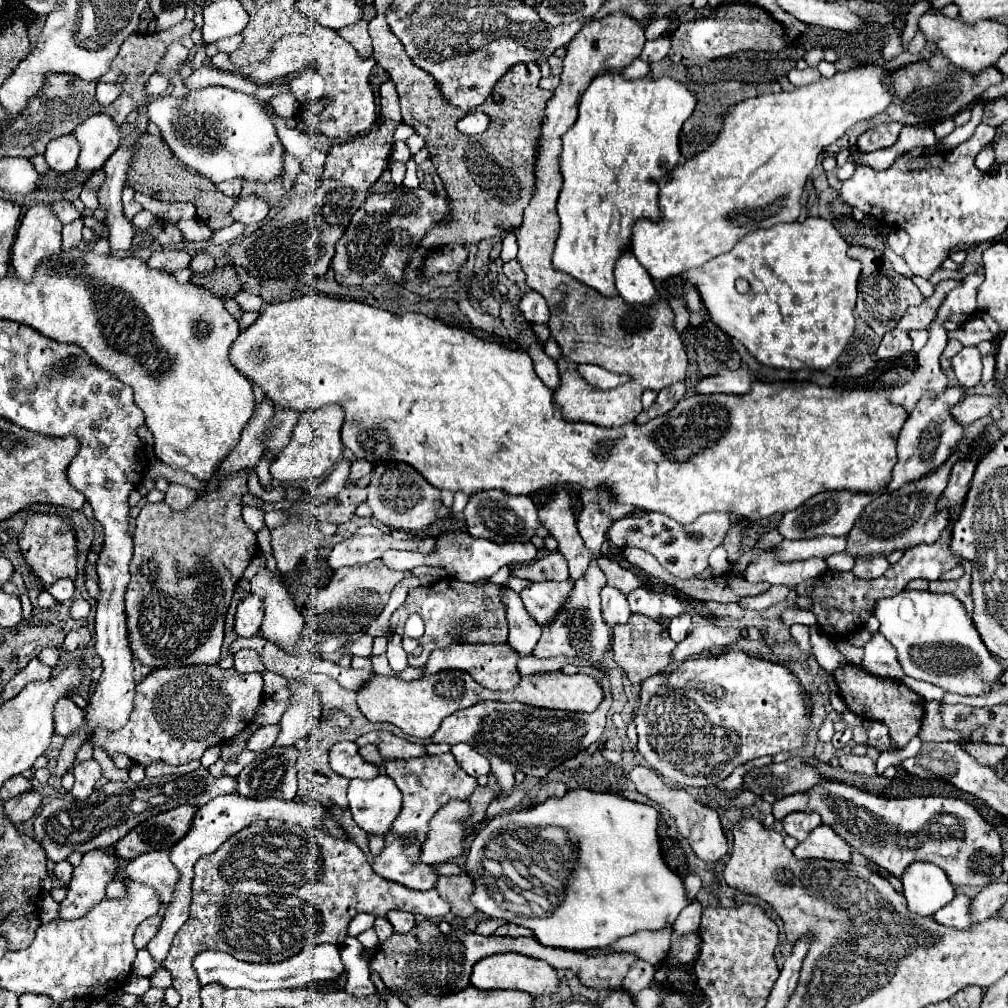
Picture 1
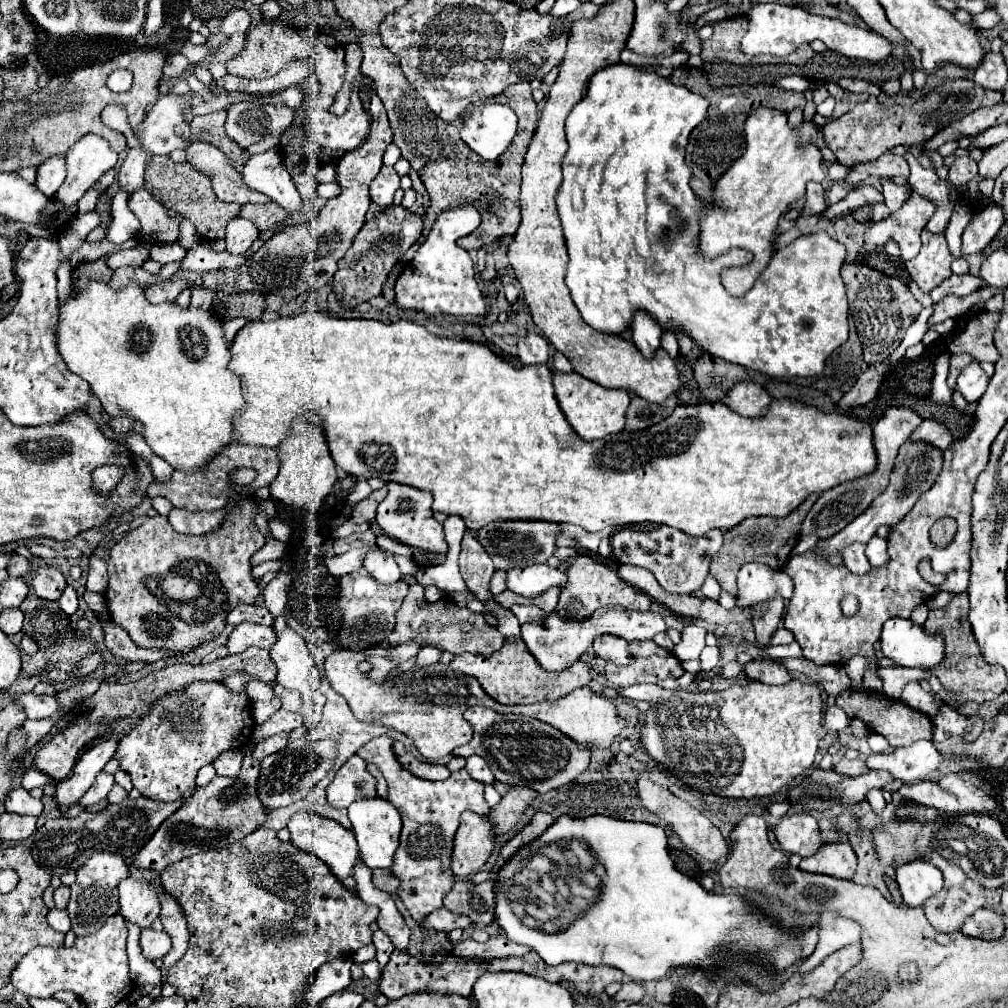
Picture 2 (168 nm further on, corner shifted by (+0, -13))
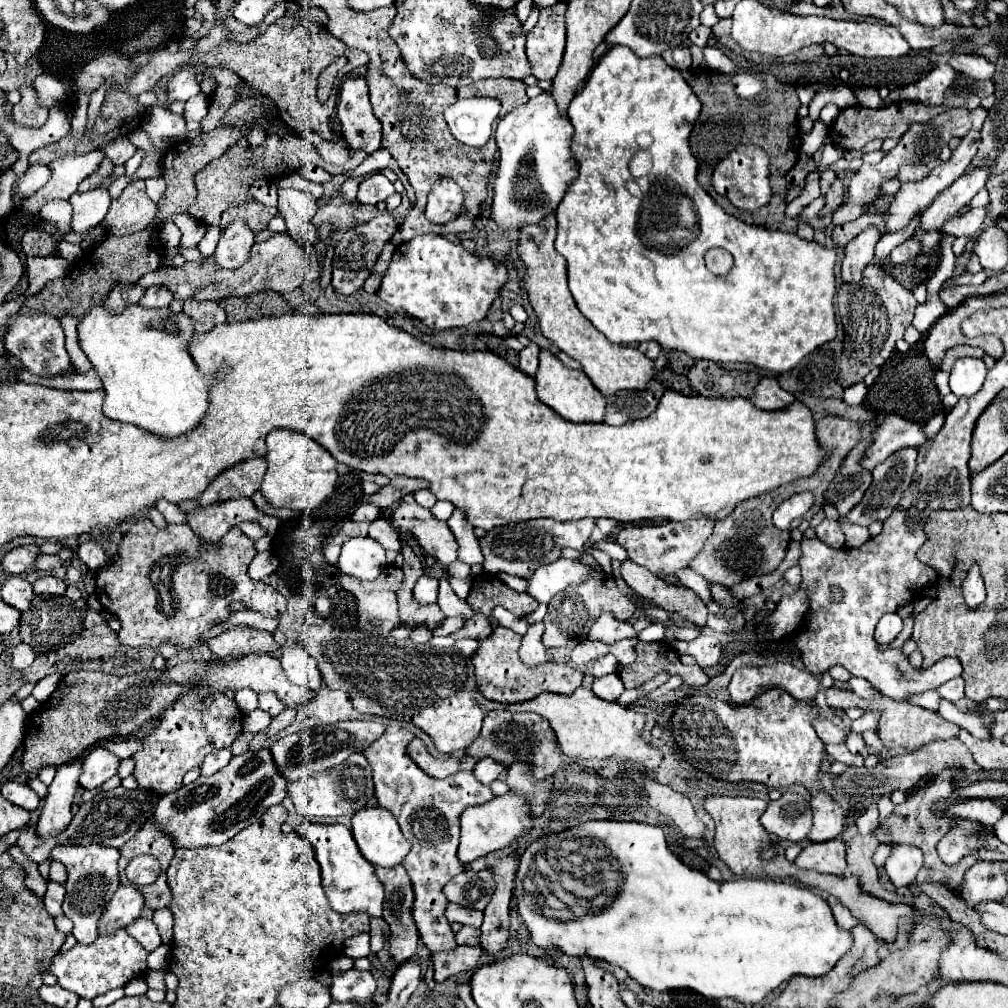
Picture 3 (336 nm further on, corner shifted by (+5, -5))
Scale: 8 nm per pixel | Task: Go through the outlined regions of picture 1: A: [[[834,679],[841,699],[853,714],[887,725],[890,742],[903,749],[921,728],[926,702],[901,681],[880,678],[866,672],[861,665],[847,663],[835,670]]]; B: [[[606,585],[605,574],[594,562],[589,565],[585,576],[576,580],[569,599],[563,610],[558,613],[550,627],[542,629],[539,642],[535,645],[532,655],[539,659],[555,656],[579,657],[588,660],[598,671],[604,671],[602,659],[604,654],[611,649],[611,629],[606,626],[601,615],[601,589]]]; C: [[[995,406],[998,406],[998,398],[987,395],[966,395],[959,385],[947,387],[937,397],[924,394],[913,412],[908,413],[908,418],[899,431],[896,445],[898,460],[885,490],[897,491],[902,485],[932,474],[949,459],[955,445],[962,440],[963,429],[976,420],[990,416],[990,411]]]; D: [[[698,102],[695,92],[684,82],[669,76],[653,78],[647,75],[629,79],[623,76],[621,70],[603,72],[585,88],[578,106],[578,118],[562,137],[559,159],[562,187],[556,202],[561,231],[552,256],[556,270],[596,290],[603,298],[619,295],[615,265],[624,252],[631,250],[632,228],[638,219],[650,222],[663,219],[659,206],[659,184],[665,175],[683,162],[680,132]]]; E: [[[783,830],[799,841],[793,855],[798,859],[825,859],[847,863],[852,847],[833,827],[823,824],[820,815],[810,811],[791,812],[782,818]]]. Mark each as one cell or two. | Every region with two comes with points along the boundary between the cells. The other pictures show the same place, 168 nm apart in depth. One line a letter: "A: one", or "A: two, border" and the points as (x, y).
A: one
B: one
C: two, border (965, 395), (949, 409), (952, 417), (963, 428)
D: one
E: two, border (822, 823), (810, 832), (799, 842)

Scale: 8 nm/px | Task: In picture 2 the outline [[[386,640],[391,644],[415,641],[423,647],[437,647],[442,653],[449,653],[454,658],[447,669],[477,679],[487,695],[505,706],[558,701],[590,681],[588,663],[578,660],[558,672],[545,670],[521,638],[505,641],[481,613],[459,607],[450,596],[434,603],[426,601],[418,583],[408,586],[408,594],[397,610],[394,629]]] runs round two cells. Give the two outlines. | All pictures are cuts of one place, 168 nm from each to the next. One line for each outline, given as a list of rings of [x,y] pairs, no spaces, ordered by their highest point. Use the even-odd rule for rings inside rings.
[[[418,583],[408,586],[408,594],[403,599],[396,614],[394,629],[386,639],[391,644],[404,644],[415,641],[423,647],[437,647],[442,653],[452,656],[462,654],[489,656],[503,647],[505,642],[501,633],[489,625],[481,613],[459,607],[450,596],[434,603],[426,601]]]
[[[521,638],[506,640],[501,649],[492,655],[456,655],[448,664],[447,669],[466,674],[479,681],[479,684],[493,700],[505,706],[518,704],[532,704],[543,701],[558,701],[560,697],[568,695],[578,687],[587,686],[590,681],[589,664],[583,661],[575,661],[558,672],[545,670],[540,666],[533,653]]]

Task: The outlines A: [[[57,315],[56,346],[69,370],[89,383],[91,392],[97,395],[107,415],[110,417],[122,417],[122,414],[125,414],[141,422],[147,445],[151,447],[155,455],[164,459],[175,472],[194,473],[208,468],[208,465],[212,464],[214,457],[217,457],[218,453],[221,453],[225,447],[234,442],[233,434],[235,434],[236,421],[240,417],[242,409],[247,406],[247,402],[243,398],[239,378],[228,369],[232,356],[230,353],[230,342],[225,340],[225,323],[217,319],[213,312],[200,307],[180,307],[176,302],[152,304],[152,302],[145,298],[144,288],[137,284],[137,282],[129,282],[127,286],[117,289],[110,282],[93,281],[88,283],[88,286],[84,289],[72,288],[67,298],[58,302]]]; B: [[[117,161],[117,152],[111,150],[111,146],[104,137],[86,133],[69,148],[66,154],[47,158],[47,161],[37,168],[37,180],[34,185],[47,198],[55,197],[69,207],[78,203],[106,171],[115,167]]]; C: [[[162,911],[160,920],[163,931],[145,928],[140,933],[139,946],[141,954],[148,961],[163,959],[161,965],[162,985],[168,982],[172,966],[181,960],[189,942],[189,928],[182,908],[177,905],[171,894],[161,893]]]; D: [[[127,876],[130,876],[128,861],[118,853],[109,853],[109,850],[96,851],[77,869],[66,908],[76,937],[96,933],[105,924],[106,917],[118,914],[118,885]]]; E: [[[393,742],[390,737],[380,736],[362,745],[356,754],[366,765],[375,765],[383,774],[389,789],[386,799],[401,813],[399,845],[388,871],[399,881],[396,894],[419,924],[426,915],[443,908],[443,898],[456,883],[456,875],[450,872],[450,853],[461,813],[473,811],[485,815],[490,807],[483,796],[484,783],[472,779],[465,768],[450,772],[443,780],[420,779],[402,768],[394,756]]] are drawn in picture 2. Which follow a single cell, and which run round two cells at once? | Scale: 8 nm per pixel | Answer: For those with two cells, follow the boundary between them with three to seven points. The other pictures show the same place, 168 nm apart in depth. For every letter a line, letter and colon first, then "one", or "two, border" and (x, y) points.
A: one
B: two, border (66, 154), (66, 172), (54, 196)
C: two, border (164, 930), (170, 939), (171, 946), (161, 957)
D: one
E: one

